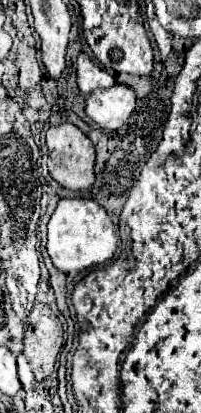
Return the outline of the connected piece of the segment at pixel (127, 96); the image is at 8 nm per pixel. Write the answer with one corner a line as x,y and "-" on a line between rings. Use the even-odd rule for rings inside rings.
115,84
107,90
95,90
87,96
85,114
103,130
119,130
135,110
135,92
129,86

